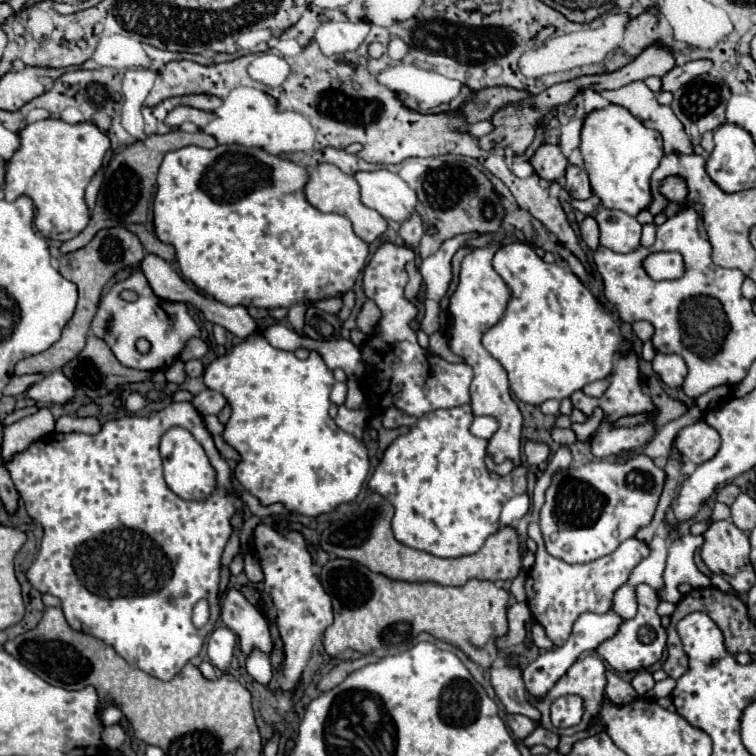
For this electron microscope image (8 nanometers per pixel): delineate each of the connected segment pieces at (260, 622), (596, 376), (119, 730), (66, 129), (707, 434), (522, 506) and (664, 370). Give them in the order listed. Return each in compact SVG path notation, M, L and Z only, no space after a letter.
M230 590L222 602L222 622L238 636L240 650L250 656L254 650L270 654L274 650L270 628L264 616L242 596L238 590Z
M514 242L496 252L494 270L510 288L510 304L500 322L484 334L482 346L504 366L510 390L518 400L538 406L550 398L570 398L576 390L582 390L586 384L606 378L612 372L612 360L622 342L622 334L612 316L596 302L592 292L568 266L548 264L526 242Z
M112 724L104 728L102 733L102 741L108 748L120 748L126 740L126 732L120 724Z
M44 118L28 124L18 132L18 136L20 148L14 152L6 168L6 200L16 200L22 194L30 196L36 208L34 224L46 238L66 242L78 236L90 220L84 190L102 168L104 154L110 148L108 136L92 122L68 124L60 118Z
M700 420L680 430L674 440L674 446L682 456L690 458L694 464L702 464L716 456L720 448L720 436L712 426Z
M526 494L514 496L512 500L508 500L508 502L504 504L500 522L502 522L502 524L512 524L512 522L516 522L518 518L522 518L528 510L530 510L530 498L528 498Z
M656 354L652 362L654 372L662 378L662 382L670 388L680 388L686 378L686 364L678 354Z

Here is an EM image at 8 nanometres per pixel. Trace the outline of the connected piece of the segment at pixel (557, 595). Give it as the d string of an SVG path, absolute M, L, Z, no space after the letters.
M530 522L528 536L534 538L538 544L536 564L530 568L526 578L526 596L530 602L528 606L532 612L532 618L544 628L546 636L554 642L554 646L562 646L568 640L572 626L580 614L608 612L612 606L612 594L622 584L620 576L630 574L632 560L642 560L648 556L648 546L644 542L640 542L638 538L628 538L612 554L602 556L600 560L594 560L588 564L568 564L546 552L538 522Z

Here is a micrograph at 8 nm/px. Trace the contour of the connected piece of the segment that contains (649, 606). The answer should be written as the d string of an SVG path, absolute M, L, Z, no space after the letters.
M640 584L636 588L638 611L631 620L624 620L616 632L616 636L604 640L598 648L596 654L606 660L606 664L616 670L616 672L634 672L640 668L648 668L654 662L662 658L662 652L666 648L666 630L660 622L660 616L656 614L656 607L660 599L656 592L646 584Z

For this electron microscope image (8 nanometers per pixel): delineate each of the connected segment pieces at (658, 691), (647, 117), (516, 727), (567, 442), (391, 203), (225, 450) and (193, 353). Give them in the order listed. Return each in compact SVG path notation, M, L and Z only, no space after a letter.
M668 677L665 680L656 682L653 692L656 699L668 696L672 693L676 686L676 680Z
M636 80L624 88L600 92L608 102L624 106L630 110L646 128L658 130L664 140L664 154L692 154L690 138L684 132L684 126L674 116L670 106L660 106L656 94L642 82Z
M508 714L506 726L512 730L514 738L518 738L518 740L524 740L534 730L534 722L522 714Z
M554 428L554 430L552 430L552 438L554 438L558 444L562 444L562 446L572 446L572 444L576 444L576 442L578 442L576 434L574 434L570 428L568 428L568 430Z
M380 168L374 172L356 172L354 178L360 186L362 202L384 218L402 222L418 208L414 190L390 170Z
M214 435L213 440L218 451L225 459L233 459L237 462L240 460L239 454L223 440L221 435Z
M192 338L192 340L186 344L186 348L182 350L180 360L186 362L186 360L192 360L192 358L202 358L206 352L208 352L208 344L206 344L202 338Z

